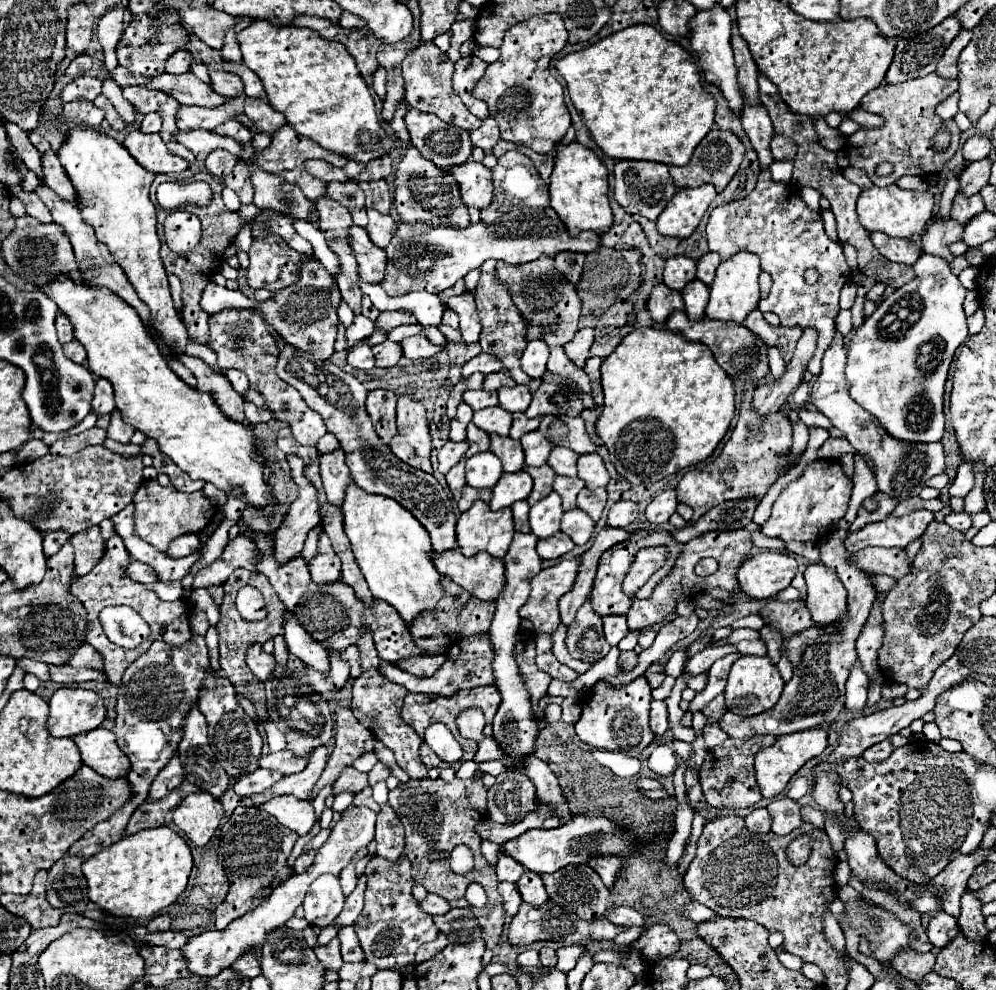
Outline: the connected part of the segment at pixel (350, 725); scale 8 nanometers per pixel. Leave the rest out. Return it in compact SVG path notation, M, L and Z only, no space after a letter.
M338 709L336 723L338 723L336 745L334 745L334 751L328 759L328 765L326 765L320 781L316 783L316 787L310 795L312 799L318 795L318 791L324 785L334 783L334 779L346 767L350 767L360 755L374 749L374 735L366 727L362 727L356 717L352 717L352 709Z

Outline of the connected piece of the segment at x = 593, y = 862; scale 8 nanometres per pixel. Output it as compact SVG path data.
M592 857L588 861L588 865L602 877L604 885L610 889L614 885L614 879L616 879L616 873L620 871L620 867L624 865L622 859L618 857Z

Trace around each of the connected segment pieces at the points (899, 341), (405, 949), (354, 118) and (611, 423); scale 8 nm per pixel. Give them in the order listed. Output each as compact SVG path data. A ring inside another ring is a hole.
M922 255L914 269L916 279L880 303L850 337L846 383L850 397L872 413L894 439L932 443L944 435L942 395L950 361L958 345L968 339L962 309L966 287L952 275L948 261L936 255ZM912 307L922 309L916 313Z
M402 855L396 863L384 861L382 857L372 857L366 867L368 887L364 909L354 923L358 941L366 953L366 961L374 963L378 969L400 971L408 965L414 965L416 949L438 937L438 927L432 921L432 915L426 915L418 901L412 897L414 879L410 875L410 861Z
M252 21L244 31L236 35L236 41L240 43L242 59L246 67L250 67L262 81L268 101L274 111L280 111L286 121L300 133L316 143L320 143L324 149L346 155L354 161L366 163L382 155L390 155L392 151L398 151L402 143L394 137L390 139L386 131L380 127L376 119L376 107L374 99L368 91L368 85L358 75L356 61L346 51L346 47L338 41L326 41L318 37L316 31L302 29L302 27L276 27L268 21Z
M642 327L628 333L616 351L602 363L604 411L596 423L596 435L604 441L616 471L632 485L660 481L680 469L708 459L724 439L734 417L734 385L714 361L706 345L690 343L668 329Z

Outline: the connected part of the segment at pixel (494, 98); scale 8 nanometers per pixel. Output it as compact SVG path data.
M556 13L530 17L506 31L504 43L500 47L500 59L488 65L484 77L476 83L476 87L472 91L472 95L476 99L482 99L488 105L490 117L496 119L496 123L500 127L500 137L504 141L526 145L526 147L534 149L536 153L546 155L566 135L566 131L570 127L570 113L564 105L562 85L550 75L550 61L566 45L566 39L568 39L568 33L566 33L564 21L562 21L562 17L556 17Z

